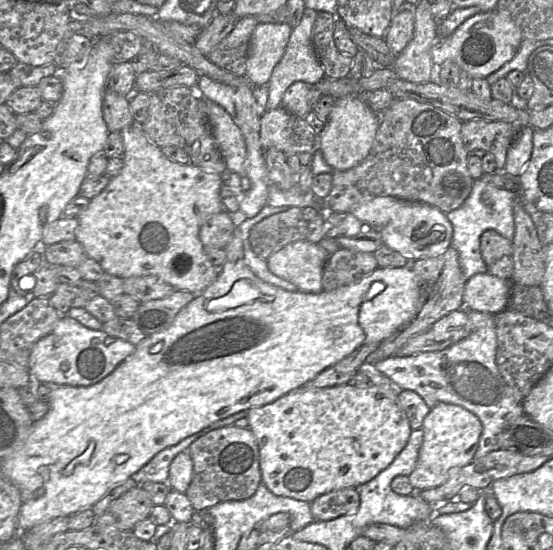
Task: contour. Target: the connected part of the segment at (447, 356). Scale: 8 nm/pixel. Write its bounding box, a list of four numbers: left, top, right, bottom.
[375,311,524,425]

